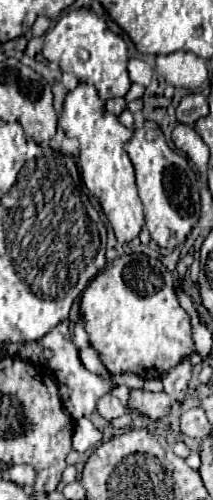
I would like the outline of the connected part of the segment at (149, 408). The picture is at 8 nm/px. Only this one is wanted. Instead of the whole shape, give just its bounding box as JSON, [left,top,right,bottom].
[129,390,173,420]

